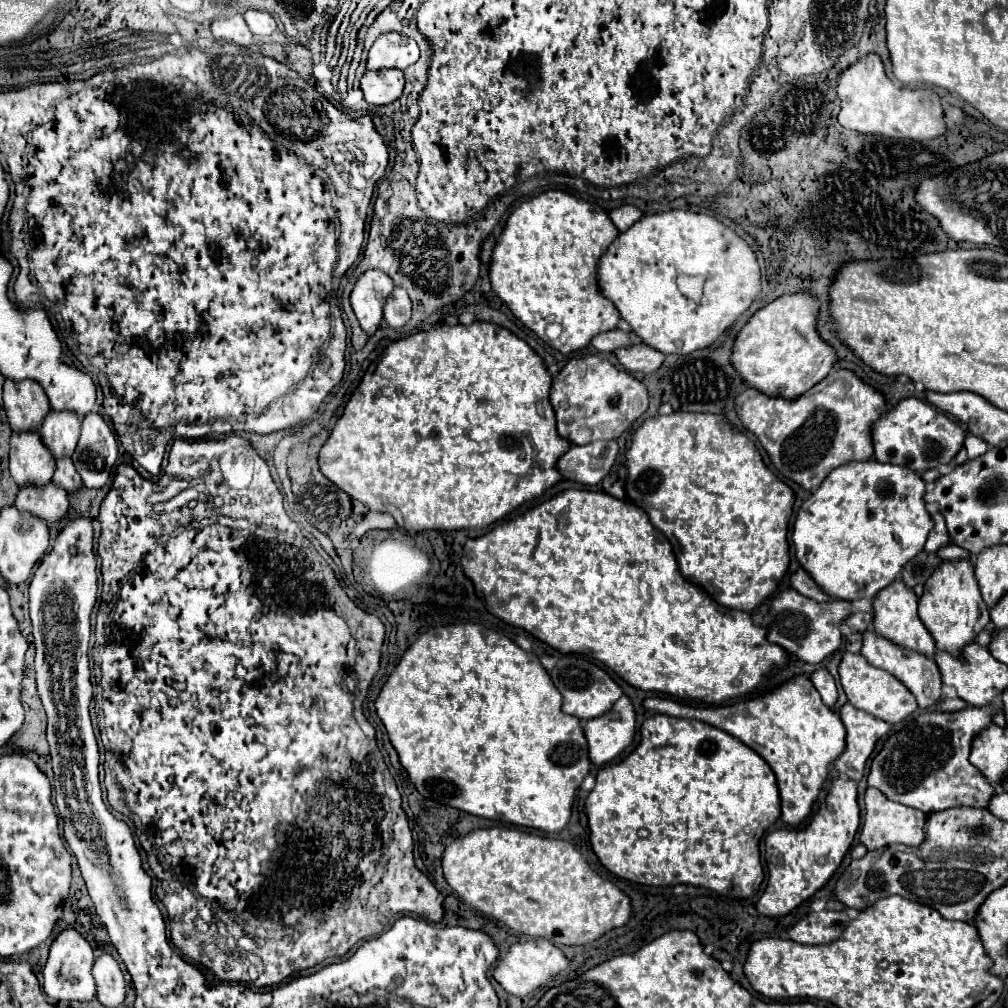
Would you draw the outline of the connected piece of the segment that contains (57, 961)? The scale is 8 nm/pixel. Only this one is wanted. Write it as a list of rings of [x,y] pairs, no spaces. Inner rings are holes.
[[[74,929],[62,931],[52,947],[50,955],[44,967],[44,991],[48,999],[54,1003],[58,1001],[92,1001],[96,995],[96,981],[92,977],[92,963],[94,963],[94,953],[88,941]]]

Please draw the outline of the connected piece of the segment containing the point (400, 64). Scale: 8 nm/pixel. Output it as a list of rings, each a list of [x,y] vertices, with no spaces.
[[[384,33],[380,35],[370,53],[368,53],[368,71],[380,71],[380,69],[408,69],[412,67],[420,57],[420,49],[416,41],[398,35],[398,33]]]

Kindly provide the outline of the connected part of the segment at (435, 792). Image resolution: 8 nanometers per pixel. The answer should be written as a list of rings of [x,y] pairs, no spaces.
[[[478,623],[434,627],[426,633],[422,633],[410,645],[410,649],[404,653],[402,661],[396,665],[396,669],[384,683],[384,687],[376,699],[376,713],[382,719],[382,723],[386,725],[388,737],[400,755],[400,763],[408,771],[410,781],[414,783],[418,793],[426,799],[434,799],[442,805],[456,807],[456,809],[466,811],[476,817],[514,823],[514,825],[538,829],[544,833],[560,833],[570,821],[576,791],[592,767],[590,755],[588,755],[588,745],[586,745],[586,735],[580,725],[580,719],[562,711],[562,695],[556,691],[556,685],[552,683],[550,673],[542,667],[540,659],[534,653],[518,647],[506,635],[500,635],[498,631],[486,629],[484,625],[478,625]]]

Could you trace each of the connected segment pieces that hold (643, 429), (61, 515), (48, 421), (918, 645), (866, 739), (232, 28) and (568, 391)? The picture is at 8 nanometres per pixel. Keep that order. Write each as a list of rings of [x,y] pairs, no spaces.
[[[672,413],[646,419],[632,437],[626,467],[628,499],[642,507],[652,525],[668,537],[682,575],[704,587],[720,605],[754,611],[784,583],[790,567],[786,533],[796,495],[792,487],[764,465],[756,445],[744,433],[736,431],[724,415]]]
[[[48,483],[46,487],[26,487],[20,489],[16,499],[16,509],[20,513],[30,513],[42,519],[48,525],[56,525],[66,519],[68,513],[68,493],[64,493],[54,483]]]
[[[50,411],[46,415],[40,427],[40,437],[56,459],[60,459],[60,455],[72,457],[80,437],[80,423],[80,417],[70,411]]]
[[[894,581],[888,589],[882,589],[876,595],[876,601],[874,601],[874,631],[878,635],[886,637],[888,641],[896,643],[898,647],[908,649],[908,651],[922,653],[926,657],[936,655],[934,639],[932,639],[932,635],[928,633],[928,629],[922,625],[922,621],[918,617],[918,597],[902,581]]]
[[[850,703],[840,709],[840,719],[846,725],[846,749],[836,759],[834,767],[840,775],[848,775],[852,781],[862,781],[866,777],[866,763],[876,747],[876,743],[892,731],[882,719],[864,713]]]
[[[234,15],[230,19],[218,19],[212,23],[212,35],[216,39],[226,39],[236,45],[254,45],[254,35],[248,31],[248,25],[242,15]]]
[[[580,355],[554,377],[550,403],[556,411],[558,433],[576,445],[618,439],[646,409],[648,389],[626,371],[618,371],[610,361],[598,355]]]

